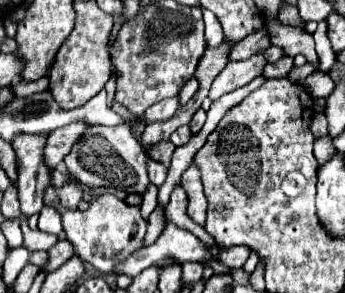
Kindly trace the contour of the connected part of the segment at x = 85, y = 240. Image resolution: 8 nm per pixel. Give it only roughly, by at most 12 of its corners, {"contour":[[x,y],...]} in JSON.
{"contour":[[111,193],[61,213],[81,261],[111,273],[143,247],[147,221]]}

